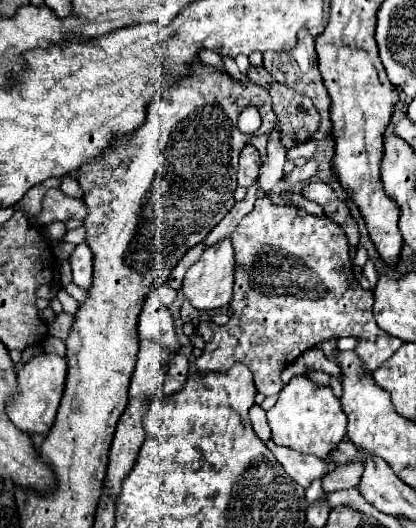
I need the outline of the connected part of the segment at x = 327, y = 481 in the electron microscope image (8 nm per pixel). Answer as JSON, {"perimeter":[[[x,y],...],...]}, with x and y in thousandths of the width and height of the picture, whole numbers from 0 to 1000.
{"perimeter":[[[856,869],[837,884],[808,884],[793,900],[784,900],[774,907],[774,926],[779,926],[784,938],[793,938],[803,930],[817,930],[817,926],[846,926],[846,922],[856,922],[856,911],[865,907],[865,896],[870,896],[865,869]]]}

